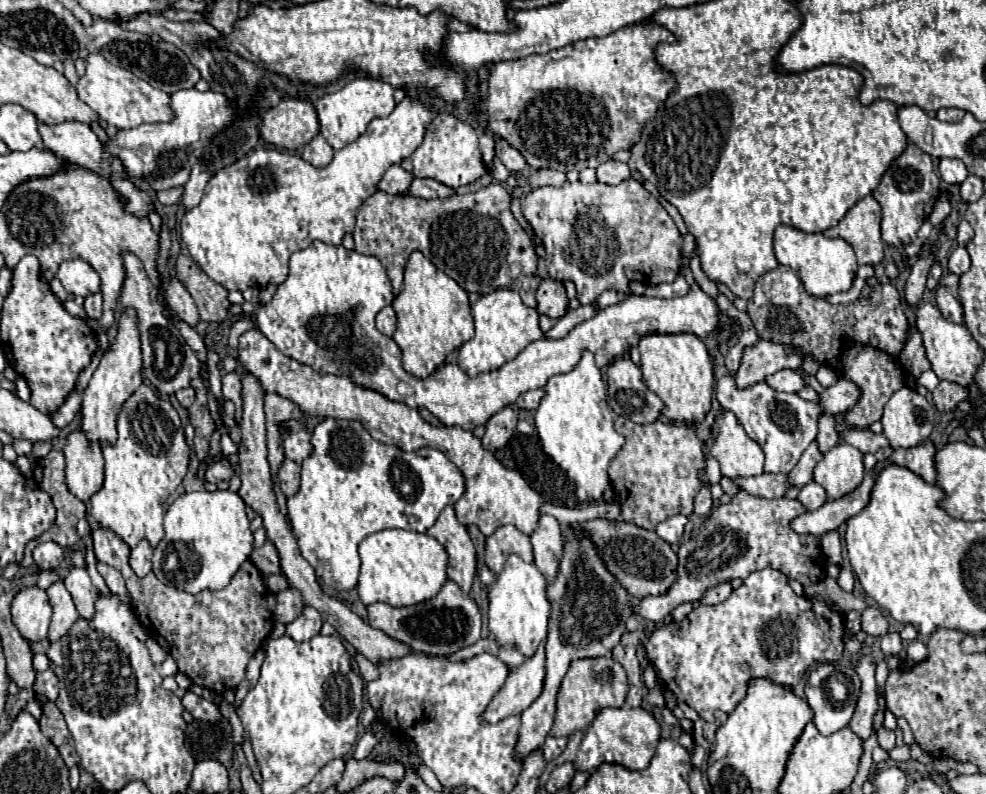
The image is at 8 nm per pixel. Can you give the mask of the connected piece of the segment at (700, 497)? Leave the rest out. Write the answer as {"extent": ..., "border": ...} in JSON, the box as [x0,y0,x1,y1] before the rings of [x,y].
{"extent":[694,468,712,516],"border":[[[702,468],[702,470],[698,472],[698,476],[700,476],[700,480],[702,480],[702,488],[700,488],[700,492],[696,494],[696,498],[694,498],[694,514],[698,514],[698,516],[708,516],[710,510],[712,510],[712,494],[710,494],[710,482],[708,482],[708,478],[706,478],[706,468]]]}

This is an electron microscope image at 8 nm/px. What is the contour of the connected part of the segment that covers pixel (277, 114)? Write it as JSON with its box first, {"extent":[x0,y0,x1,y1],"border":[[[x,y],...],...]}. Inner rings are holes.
{"extent":[260,98,320,152],"border":[[[282,98],[262,114],[260,134],[276,148],[296,152],[320,132],[316,108],[304,98]]]}

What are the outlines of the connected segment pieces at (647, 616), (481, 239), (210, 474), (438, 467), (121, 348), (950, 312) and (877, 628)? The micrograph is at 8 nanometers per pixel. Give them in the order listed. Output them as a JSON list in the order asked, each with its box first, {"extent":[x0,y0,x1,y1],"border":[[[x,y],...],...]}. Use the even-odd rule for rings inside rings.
[{"extent":[634,490,826,622],"border":[[[740,490],[730,504],[722,504],[710,514],[696,538],[680,544],[682,554],[678,554],[678,578],[668,588],[668,592],[662,596],[646,596],[634,600],[634,614],[650,622],[662,622],[676,606],[684,602],[696,602],[704,598],[710,588],[734,578],[746,578],[748,574],[762,568],[780,570],[800,584],[820,580],[824,576],[826,564],[820,548],[820,536],[798,536],[790,530],[790,520],[804,512],[806,510],[798,500],[766,500]]]},{"extent":[354,182,540,308],"border":[[[492,182],[490,186],[464,196],[450,196],[450,198],[438,198],[438,200],[424,200],[416,196],[392,196],[386,192],[376,192],[364,206],[360,208],[360,214],[356,218],[356,230],[354,230],[354,242],[356,252],[374,256],[382,262],[382,266],[388,270],[388,278],[394,288],[394,296],[402,292],[402,276],[408,262],[408,256],[414,250],[420,250],[438,270],[442,270],[446,276],[458,282],[460,288],[466,292],[476,294],[488,294],[498,288],[508,288],[520,294],[522,302],[530,308],[536,308],[536,290],[540,284],[540,276],[536,270],[536,250],[528,234],[520,228],[516,218],[510,212],[510,194],[506,188],[498,182]]]},{"extent":[206,460,232,484],"border":[[[228,460],[216,462],[216,464],[212,464],[212,466],[206,470],[206,482],[218,484],[218,482],[222,482],[222,480],[230,480],[230,478],[232,478],[232,468],[230,468]]]},{"extent":[288,418,466,592],"border":[[[326,418],[312,432],[312,446],[312,456],[302,462],[300,490],[288,498],[288,514],[302,556],[316,570],[316,576],[340,592],[354,590],[358,586],[358,544],[366,536],[392,528],[424,534],[436,522],[442,508],[454,504],[466,490],[464,474],[442,452],[432,448],[404,452],[396,446],[382,444],[374,440],[370,432],[356,420]]]},{"extent":[82,310,142,446],"border":[[[124,310],[118,324],[116,342],[110,346],[110,352],[102,356],[100,366],[90,378],[84,400],[82,400],[82,430],[90,442],[98,442],[100,446],[116,444],[116,418],[124,402],[132,396],[134,388],[142,382],[142,352],[140,352],[140,336],[136,328],[134,310]]]},{"extent":[936,274,962,324],"border":[[[948,274],[936,290],[936,304],[948,322],[962,324],[962,306],[958,300],[958,276]]]},{"extent":[862,608,888,636],"border":[[[866,608],[862,612],[862,630],[870,636],[882,636],[888,632],[888,620],[880,612],[880,608]]]}]

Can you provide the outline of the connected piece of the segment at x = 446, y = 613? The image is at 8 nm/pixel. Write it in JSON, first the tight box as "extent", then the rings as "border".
{"extent":[368,580,482,656],"border":[[[450,580],[444,584],[444,590],[440,590],[440,594],[432,598],[432,602],[422,602],[406,608],[392,608],[382,602],[372,604],[368,608],[368,620],[372,628],[382,630],[386,636],[410,646],[420,654],[430,656],[448,656],[466,646],[472,646],[480,640],[482,628],[476,602],[470,596],[460,594],[460,588]]]}

